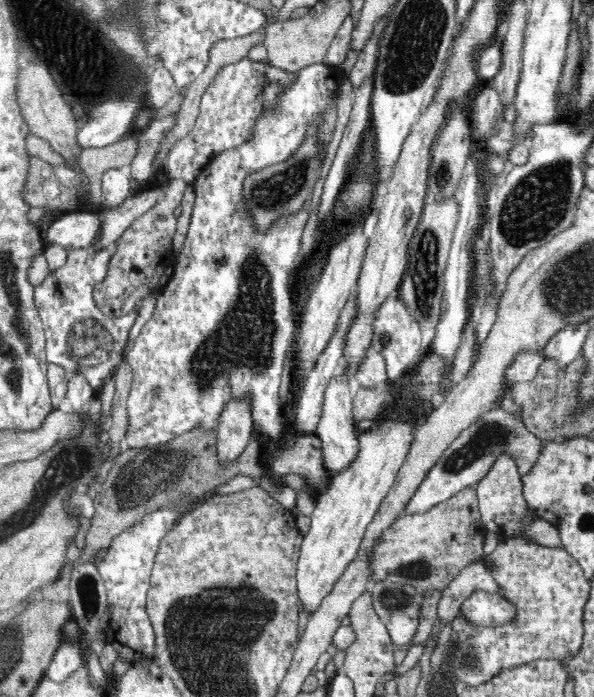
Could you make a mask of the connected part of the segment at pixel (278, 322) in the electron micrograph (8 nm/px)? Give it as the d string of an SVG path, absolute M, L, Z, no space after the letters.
M325 61L318 62L312 66L307 66L297 72L297 77L290 86L286 87L284 94L280 96L280 102L278 102L278 112L268 112L266 116L260 116L254 124L254 130L252 135L248 137L242 144L242 146L236 146L232 150L226 150L222 154L218 154L216 158L213 158L203 168L200 176L196 177L196 180L192 183L195 192L195 202L192 210L192 220L190 220L190 229L188 235L184 241L183 248L178 254L178 257L171 258L171 264L174 266L173 275L171 281L167 284L164 294L158 298L158 306L155 307L156 312L154 316L150 318L150 322L146 322L142 326L142 332L139 332L138 337L135 339L134 344L130 344L127 350L124 352L124 361L127 362L132 368L132 382L131 389L129 391L129 397L127 398L127 412L128 412L128 426L125 432L125 438L123 440L123 447L128 449L147 449L148 447L157 447L158 445L165 445L170 441L174 440L180 435L190 437L195 433L204 433L208 431L216 430L219 425L219 418L223 412L224 405L227 405L228 401L239 400L240 397L244 397L244 400L248 401L248 404L252 405L252 424L257 434L270 436L272 440L276 442L282 442L285 439L282 438L282 434L288 433L289 415L285 412L284 408L281 407L284 397L285 388L285 376L282 372L286 372L286 352L290 352L290 342L294 341L294 320L292 320L292 298L290 298L290 286L292 286L292 264L298 256L298 248L300 248L300 238L304 236L304 224L308 220L308 214L310 214L310 204L304 206L304 210L298 210L298 212L286 212L283 216L268 230L258 231L254 227L254 216L249 214L249 210L244 208L242 196L243 182L246 176L252 173L260 172L268 166L274 166L274 164L280 164L290 160L293 156L296 156L300 144L306 137L308 132L308 126L312 122L319 120L319 126L317 132L319 134L316 137L316 142L319 144L319 156L316 160L324 162L326 154L328 154L328 148L336 129L336 123L338 120L336 101L340 93L340 86L342 82L348 80L348 64L340 66L338 69L332 69L325 64Z

